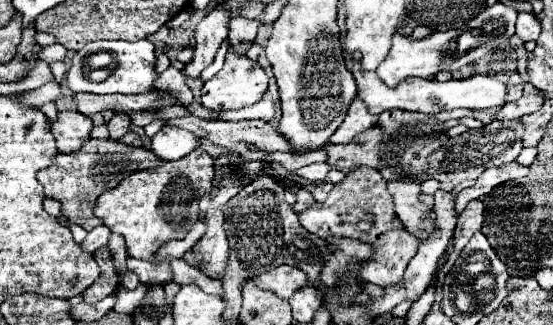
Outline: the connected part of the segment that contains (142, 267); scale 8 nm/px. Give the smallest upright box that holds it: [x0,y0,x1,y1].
[126,258,172,284]

